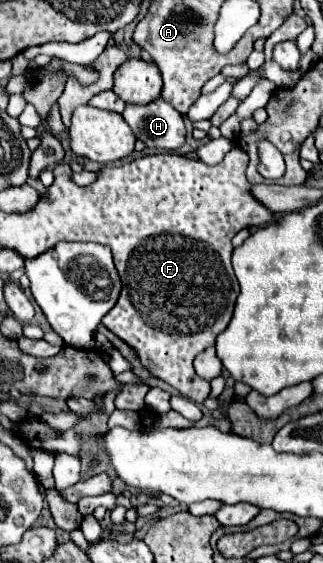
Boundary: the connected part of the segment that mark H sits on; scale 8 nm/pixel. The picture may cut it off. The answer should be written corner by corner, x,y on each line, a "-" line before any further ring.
162,97
146,105
126,105
122,117
132,127
134,137
150,149
170,151
182,147
184,143
184,119

